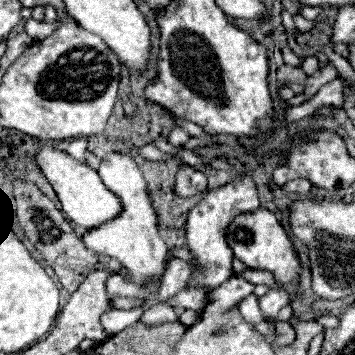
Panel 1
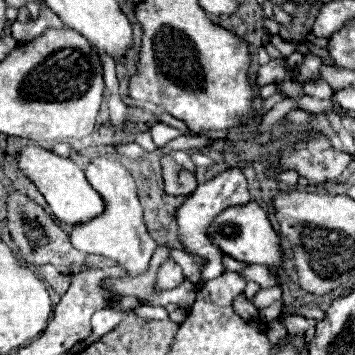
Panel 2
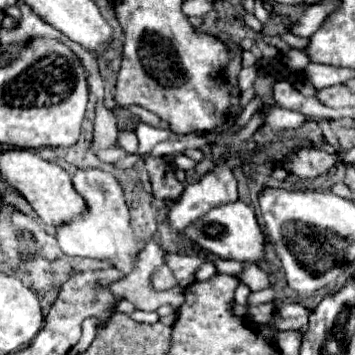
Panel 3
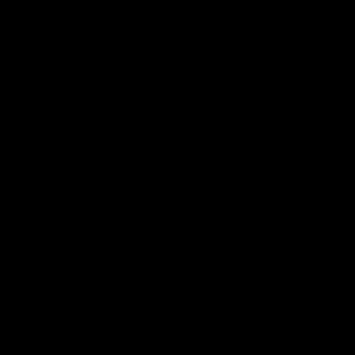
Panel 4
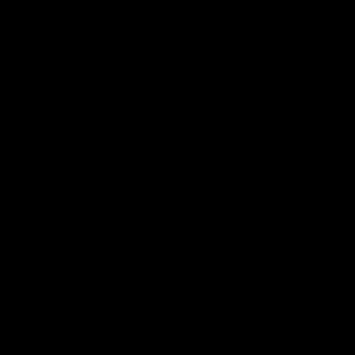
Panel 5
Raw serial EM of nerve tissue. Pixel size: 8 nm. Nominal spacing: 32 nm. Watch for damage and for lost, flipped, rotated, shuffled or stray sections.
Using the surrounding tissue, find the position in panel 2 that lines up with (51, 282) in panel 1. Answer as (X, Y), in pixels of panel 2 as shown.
(41, 283)

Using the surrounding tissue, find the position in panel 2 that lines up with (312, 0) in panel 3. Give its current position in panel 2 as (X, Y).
(329, 0)

